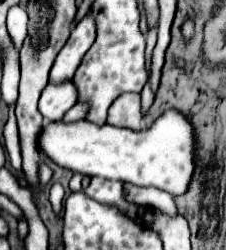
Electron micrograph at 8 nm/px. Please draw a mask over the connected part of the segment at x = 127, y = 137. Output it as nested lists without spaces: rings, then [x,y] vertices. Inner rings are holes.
[[[169,109],[161,117],[155,119],[155,123],[149,129],[143,131],[131,131],[123,127],[113,127],[113,125],[95,125],[89,121],[79,121],[79,123],[51,123],[43,127],[43,135],[39,137],[39,147],[41,153],[51,157],[57,165],[67,167],[71,171],[85,173],[89,177],[103,177],[103,179],[115,179],[123,183],[131,183],[137,187],[157,187],[161,191],[171,193],[173,197],[179,197],[189,191],[193,173],[195,173],[195,151],[197,151],[197,137],[195,137],[195,127],[187,119],[185,113],[179,109]]]

